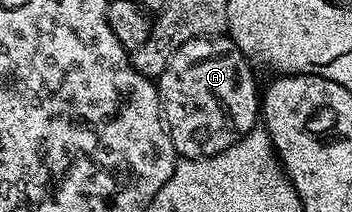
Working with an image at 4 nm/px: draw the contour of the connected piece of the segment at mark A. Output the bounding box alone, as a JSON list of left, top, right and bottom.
[156,35,260,157]

